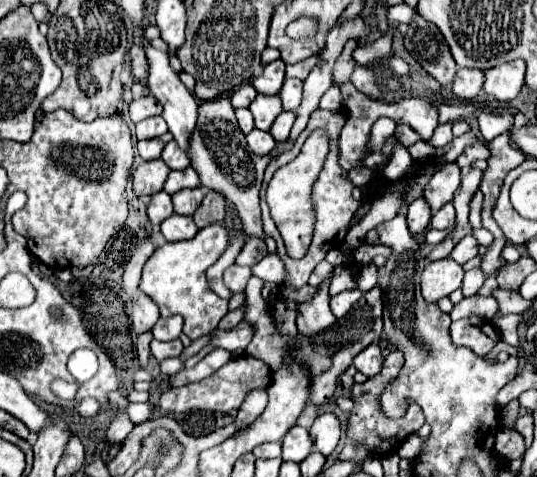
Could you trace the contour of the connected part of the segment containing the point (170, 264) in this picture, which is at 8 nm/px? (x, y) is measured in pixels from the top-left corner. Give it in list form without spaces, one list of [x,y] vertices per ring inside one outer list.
[[[215,223],[205,229],[199,229],[199,233],[189,241],[165,243],[147,259],[143,267],[139,289],[153,299],[153,303],[161,311],[161,317],[181,315],[185,319],[183,333],[189,335],[191,339],[199,339],[217,329],[217,323],[227,313],[227,301],[217,297],[209,289],[205,279],[205,269],[223,255],[227,245],[229,245],[229,229],[225,225]]]

